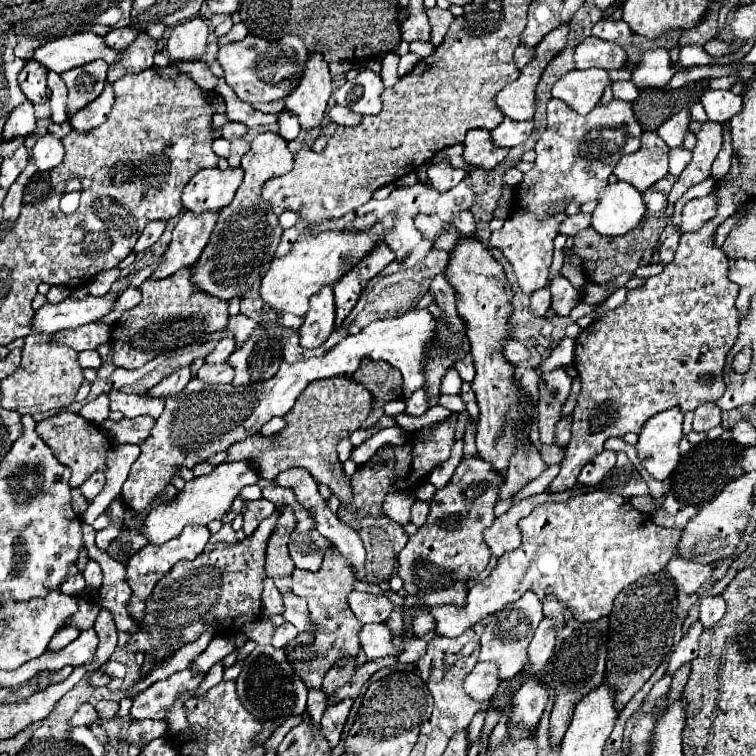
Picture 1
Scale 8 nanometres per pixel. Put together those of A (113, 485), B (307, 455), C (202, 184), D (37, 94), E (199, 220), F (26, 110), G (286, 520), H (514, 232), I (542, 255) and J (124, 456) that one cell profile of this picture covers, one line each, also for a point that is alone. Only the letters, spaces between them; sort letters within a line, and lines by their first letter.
A J
B
C
D
E
F
G
H I

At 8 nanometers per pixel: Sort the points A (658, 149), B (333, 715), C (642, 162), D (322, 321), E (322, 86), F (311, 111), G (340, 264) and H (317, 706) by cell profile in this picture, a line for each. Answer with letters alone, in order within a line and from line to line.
A C
B
D
E F
G
H

